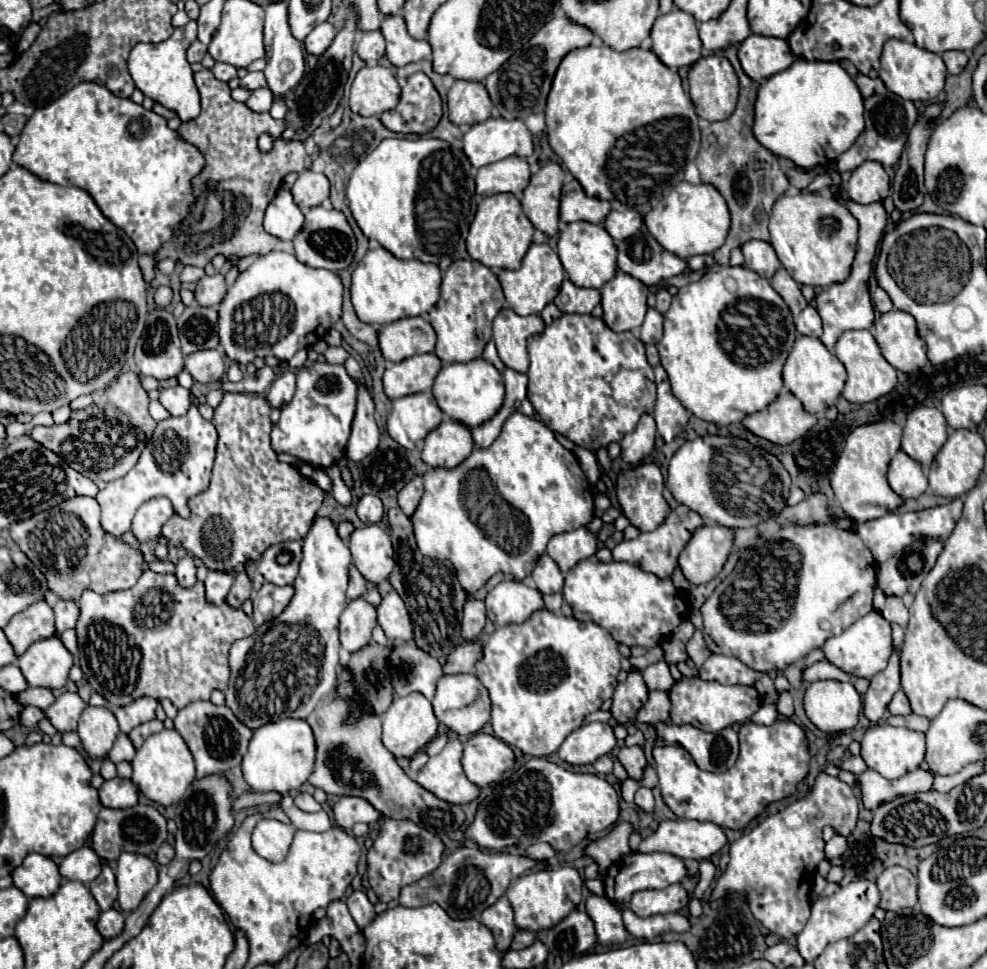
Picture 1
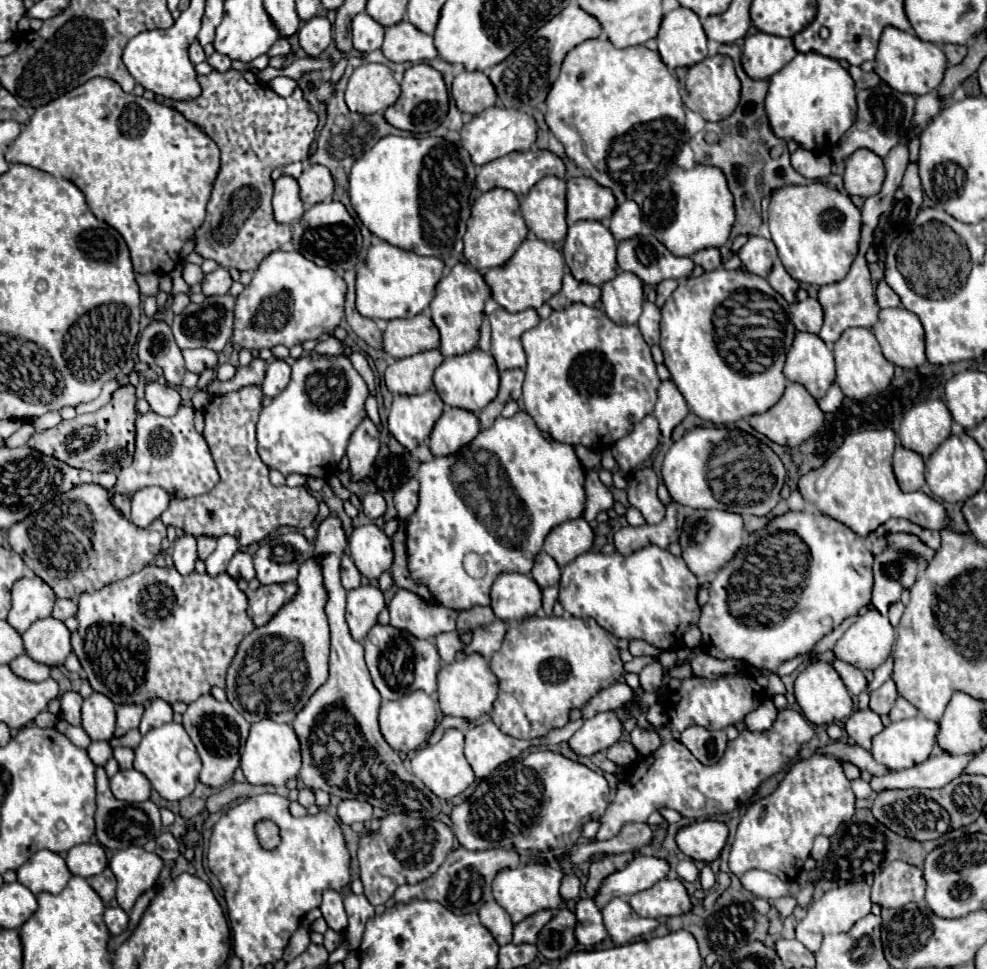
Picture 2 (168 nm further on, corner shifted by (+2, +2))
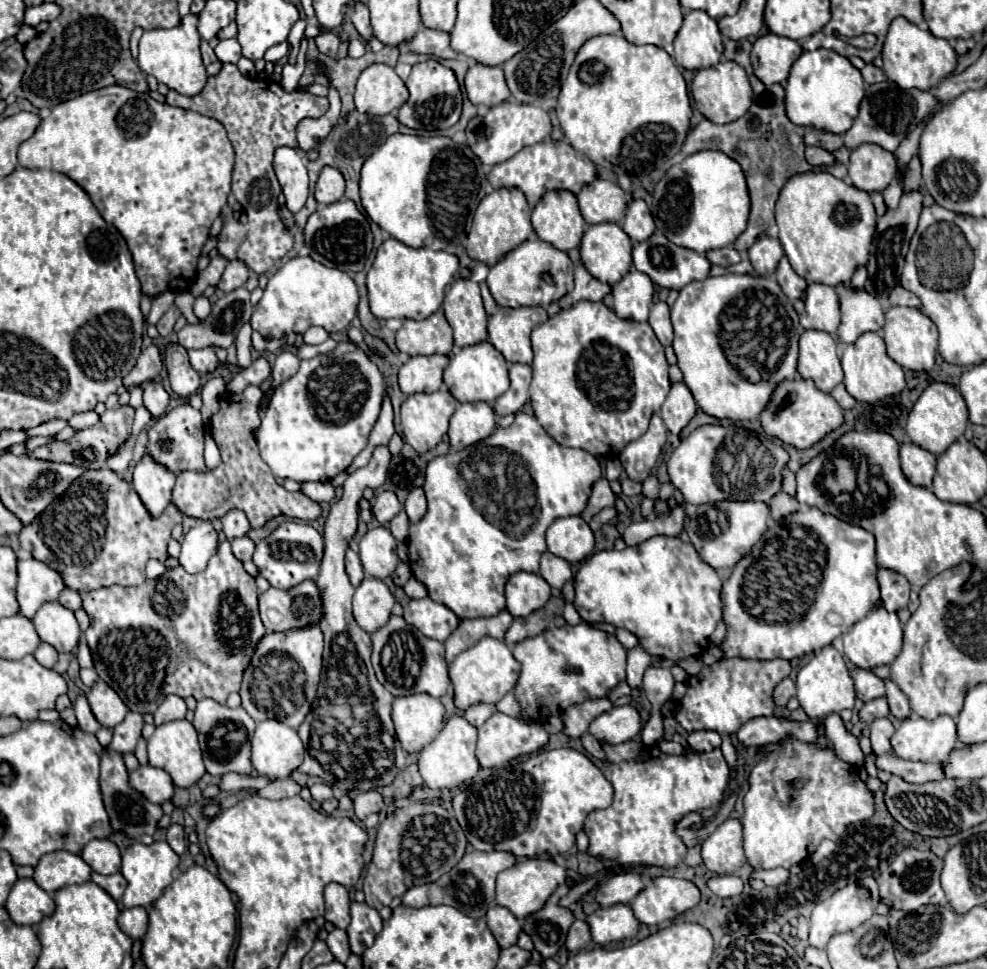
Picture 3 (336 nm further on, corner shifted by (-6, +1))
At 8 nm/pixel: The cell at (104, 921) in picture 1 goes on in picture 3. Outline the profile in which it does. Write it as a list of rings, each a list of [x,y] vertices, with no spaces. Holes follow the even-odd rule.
[[[144,907],[124,909],[118,917],[118,925],[128,937],[132,937],[132,939],[142,937],[146,933],[146,927],[148,927],[148,913]]]

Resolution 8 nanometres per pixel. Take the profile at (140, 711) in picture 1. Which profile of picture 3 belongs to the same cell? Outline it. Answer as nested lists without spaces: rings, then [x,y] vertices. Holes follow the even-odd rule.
[[[128,713],[126,719],[122,721],[122,725],[118,725],[114,729],[114,737],[108,745],[108,749],[120,753],[120,755],[126,755],[126,753],[132,753],[138,739],[140,739],[140,731],[142,731],[142,725],[144,725],[144,719],[140,713]]]

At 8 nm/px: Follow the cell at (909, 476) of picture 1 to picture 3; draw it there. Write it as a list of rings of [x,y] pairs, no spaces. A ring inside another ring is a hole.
[[[904,443],[900,447],[900,461],[902,461],[902,471],[908,477],[908,481],[912,481],[912,485],[918,487],[932,487],[932,477],[934,477],[934,469],[936,469],[936,457],[914,445],[914,443]]]

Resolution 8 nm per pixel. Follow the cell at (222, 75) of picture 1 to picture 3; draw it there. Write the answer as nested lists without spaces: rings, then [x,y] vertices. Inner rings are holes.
[[[224,39],[214,47],[218,59],[222,63],[238,63],[240,59],[240,45],[236,39]]]

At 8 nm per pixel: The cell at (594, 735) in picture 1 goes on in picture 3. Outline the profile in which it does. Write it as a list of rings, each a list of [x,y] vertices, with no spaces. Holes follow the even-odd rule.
[[[622,705],[622,707],[612,707],[610,711],[602,713],[590,723],[588,733],[596,737],[600,743],[608,745],[618,745],[624,741],[634,739],[642,729],[640,715],[634,705]]]

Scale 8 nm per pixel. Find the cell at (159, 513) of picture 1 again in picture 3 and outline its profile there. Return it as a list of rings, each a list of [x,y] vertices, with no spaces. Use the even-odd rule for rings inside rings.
[[[144,455],[142,461],[136,465],[134,489],[152,517],[160,517],[160,513],[170,505],[174,481],[176,475],[154,463],[148,455]]]

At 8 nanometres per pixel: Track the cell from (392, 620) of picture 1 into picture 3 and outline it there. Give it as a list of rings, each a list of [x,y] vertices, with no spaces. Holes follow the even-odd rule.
[[[430,597],[412,599],[408,605],[404,605],[404,619],[408,625],[420,629],[420,633],[426,637],[442,643],[460,623],[460,619],[448,607],[432,601]]]

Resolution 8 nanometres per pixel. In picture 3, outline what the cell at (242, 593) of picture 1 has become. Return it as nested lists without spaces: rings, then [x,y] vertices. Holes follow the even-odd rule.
[[[240,537],[232,541],[232,553],[236,555],[238,561],[250,561],[252,553],[254,553],[254,543],[248,537]]]

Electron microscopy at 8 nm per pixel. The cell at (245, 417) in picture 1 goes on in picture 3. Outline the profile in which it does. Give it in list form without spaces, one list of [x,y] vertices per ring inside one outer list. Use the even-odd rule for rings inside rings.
[[[248,387],[240,395],[224,395],[220,401],[220,411],[210,419],[212,437],[218,443],[222,463],[210,473],[178,473],[176,485],[172,491],[172,505],[180,509],[180,513],[188,517],[198,517],[202,521],[214,521],[216,517],[224,517],[228,509],[240,509],[246,513],[250,525],[254,529],[264,527],[270,519],[278,515],[314,521],[322,515],[320,503],[312,501],[302,491],[290,493],[280,487],[262,461],[258,453],[258,443],[254,439],[254,431],[260,425],[258,407],[264,393],[260,387]]]

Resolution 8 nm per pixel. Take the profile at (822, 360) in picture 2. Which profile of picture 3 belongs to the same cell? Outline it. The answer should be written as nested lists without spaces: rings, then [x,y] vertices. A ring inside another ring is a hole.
[[[804,331],[800,337],[798,373],[804,379],[812,379],[816,387],[830,393],[842,383],[840,357],[836,353],[836,341],[824,331]]]

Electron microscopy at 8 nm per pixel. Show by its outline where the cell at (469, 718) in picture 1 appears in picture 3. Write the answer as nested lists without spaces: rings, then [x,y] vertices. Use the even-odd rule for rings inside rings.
[[[482,637],[474,647],[462,651],[450,663],[448,673],[454,689],[454,705],[466,711],[478,703],[498,703],[508,691],[512,691],[520,673],[520,663],[512,657],[512,651],[508,645],[504,645],[504,641]]]

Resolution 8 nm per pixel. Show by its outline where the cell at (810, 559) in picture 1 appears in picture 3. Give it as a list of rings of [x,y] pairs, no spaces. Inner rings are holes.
[[[804,507],[802,511],[782,517],[778,523],[770,521],[766,533],[752,547],[750,555],[738,561],[728,581],[722,585],[720,597],[724,603],[726,637],[720,647],[724,657],[770,661],[804,657],[824,649],[824,645],[830,645],[874,609],[880,599],[876,573],[874,535],[860,525],[840,521],[838,517],[822,513],[816,507]]]

